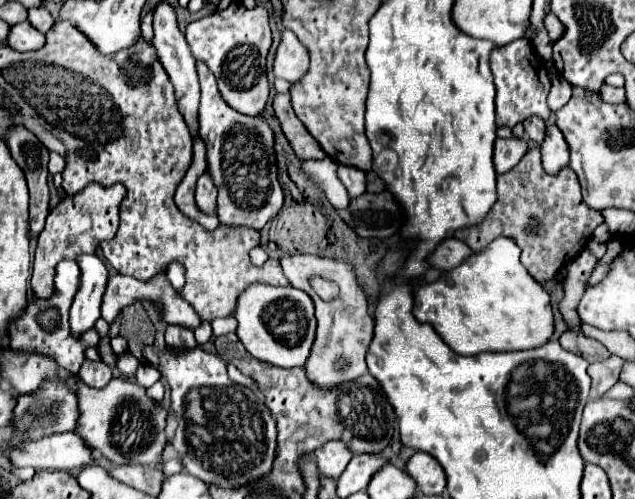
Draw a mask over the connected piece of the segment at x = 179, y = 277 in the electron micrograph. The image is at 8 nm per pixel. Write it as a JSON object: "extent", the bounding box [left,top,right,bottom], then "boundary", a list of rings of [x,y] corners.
{"extent":[167,262,185,291],"boundary":[[[172,262],[167,271],[167,278],[171,286],[179,291],[185,284],[185,269],[179,262]]]}

